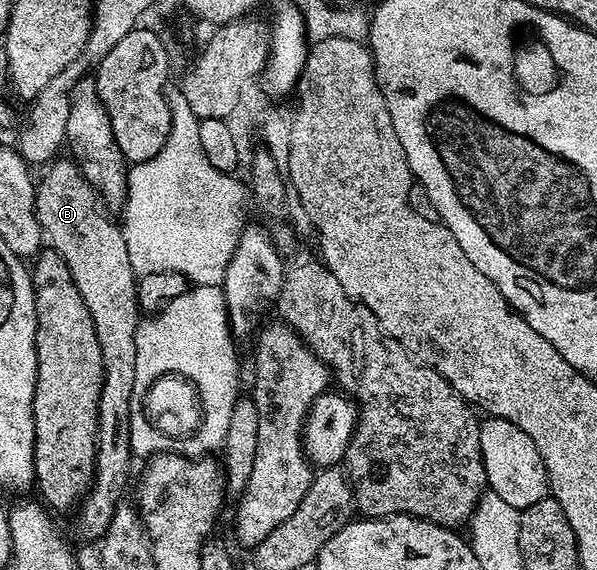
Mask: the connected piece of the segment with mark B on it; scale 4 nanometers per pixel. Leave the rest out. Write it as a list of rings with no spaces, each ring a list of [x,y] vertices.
[[[71,159],[60,160],[53,160],[43,170],[44,178],[39,178],[36,187],[36,218],[43,240],[52,244],[49,245],[51,252],[57,253],[66,267],[70,267],[70,275],[74,275],[74,283],[82,295],[82,303],[86,303],[86,311],[90,311],[90,319],[94,319],[94,331],[98,331],[98,347],[102,347],[104,382],[98,399],[96,463],[90,488],[79,502],[80,514],[76,517],[77,531],[86,540],[96,543],[103,537],[106,527],[110,527],[110,519],[117,505],[121,504],[123,497],[120,496],[128,481],[128,468],[134,462],[130,443],[130,399],[134,395],[134,363],[138,359],[136,332],[142,320],[142,310],[136,298],[138,274],[130,267],[130,251],[126,251],[123,228],[108,218],[111,216],[106,212],[100,196],[94,191],[94,187],[90,187],[76,162]]]

